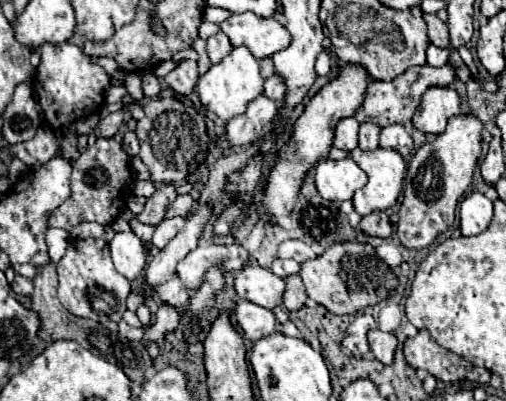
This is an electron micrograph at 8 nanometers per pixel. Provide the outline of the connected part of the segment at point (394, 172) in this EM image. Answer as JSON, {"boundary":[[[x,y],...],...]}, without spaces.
{"boundary":[[[378,147],[376,151],[362,151],[362,149],[354,149],[350,151],[350,157],[366,171],[368,175],[368,183],[354,193],[352,203],[354,209],[364,217],[372,211],[384,211],[388,207],[392,207],[398,201],[398,195],[402,191],[402,183],[404,183],[404,175],[406,175],[406,163],[402,159],[402,155],[394,149],[382,149]]]}

